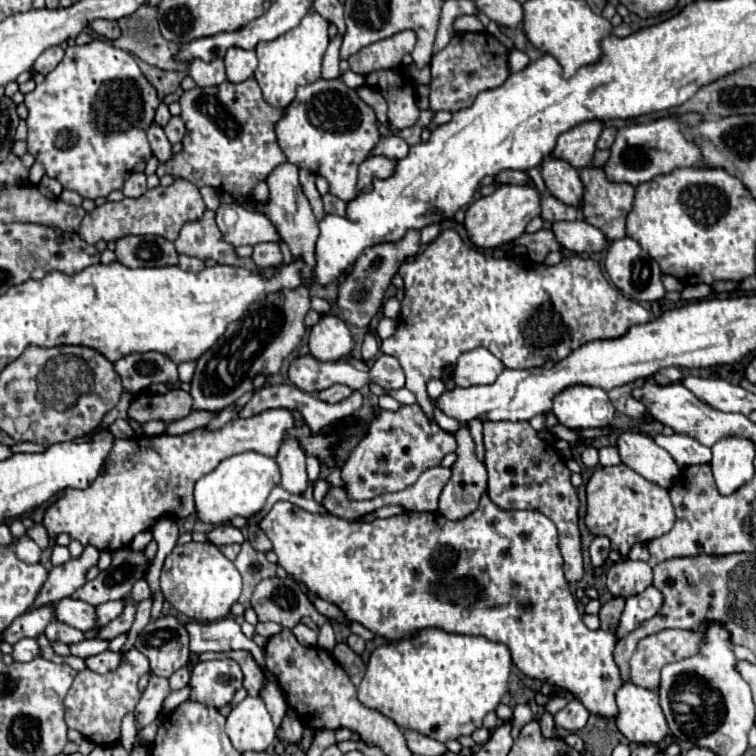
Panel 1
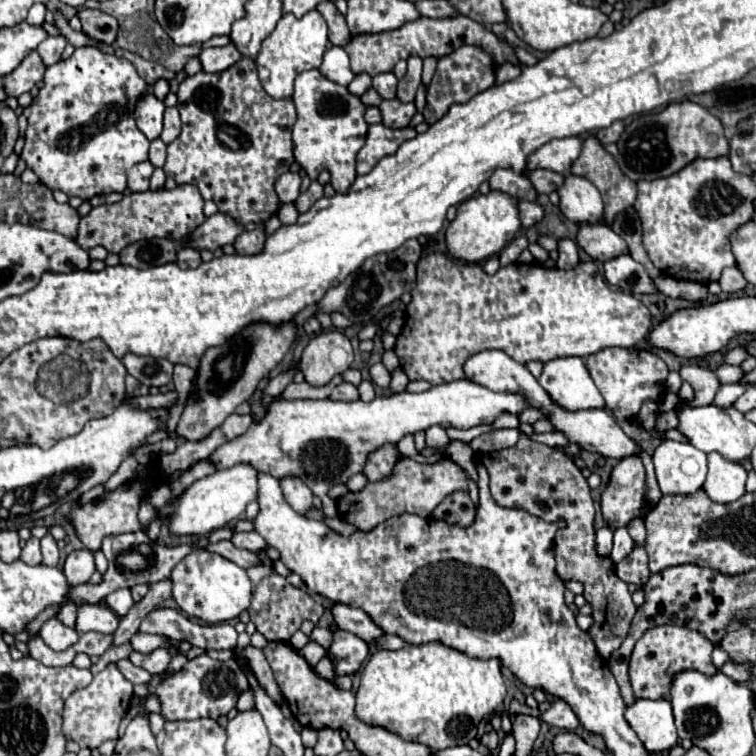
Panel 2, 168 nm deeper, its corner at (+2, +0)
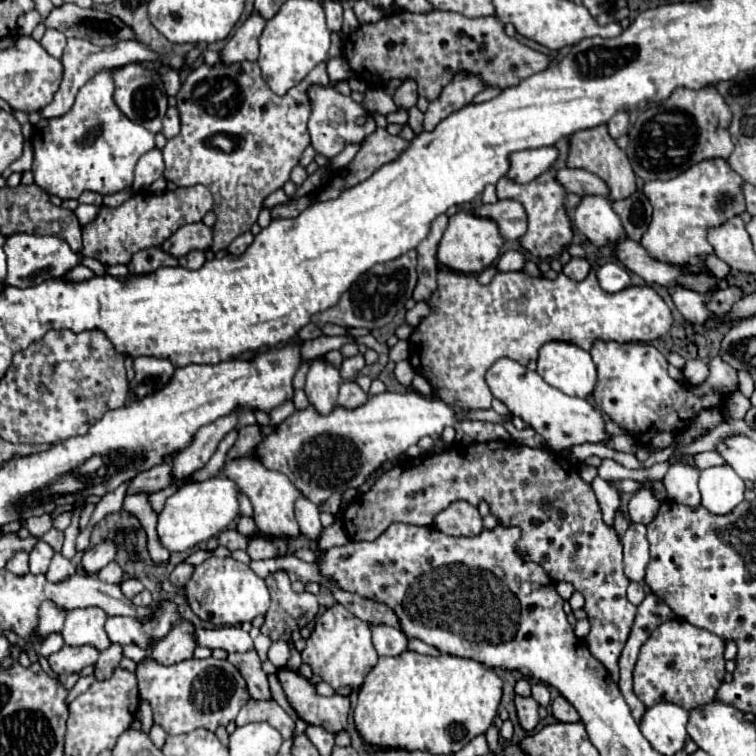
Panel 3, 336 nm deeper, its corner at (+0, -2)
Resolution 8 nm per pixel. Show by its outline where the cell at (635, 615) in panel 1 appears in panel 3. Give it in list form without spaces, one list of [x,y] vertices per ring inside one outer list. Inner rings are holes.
[[[629,583],[629,589],[627,589],[627,599],[633,603],[633,605],[639,605],[645,597],[645,591],[643,591],[643,585],[641,583]]]

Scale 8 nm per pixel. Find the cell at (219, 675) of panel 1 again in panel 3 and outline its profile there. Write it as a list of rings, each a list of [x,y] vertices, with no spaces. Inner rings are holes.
[[[143,659],[135,675],[139,681],[139,697],[153,707],[153,721],[171,735],[187,733],[197,727],[215,731],[219,725],[233,721],[249,699],[245,679],[227,659],[189,659],[171,667]]]

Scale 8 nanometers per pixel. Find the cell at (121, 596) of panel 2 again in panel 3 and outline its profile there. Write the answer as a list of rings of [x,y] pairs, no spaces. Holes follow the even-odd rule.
[[[129,579],[129,581],[123,581],[121,583],[121,591],[123,591],[123,595],[125,597],[129,597],[129,599],[133,599],[137,593],[141,593],[145,587],[143,587],[143,583],[141,581],[137,581],[137,579]]]

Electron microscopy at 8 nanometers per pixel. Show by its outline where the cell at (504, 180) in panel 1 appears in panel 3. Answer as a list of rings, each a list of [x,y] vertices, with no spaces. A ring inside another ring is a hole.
[[[563,167],[555,173],[557,183],[567,191],[567,193],[577,193],[577,195],[603,195],[607,197],[607,185],[595,177],[589,171],[583,169],[569,169]]]

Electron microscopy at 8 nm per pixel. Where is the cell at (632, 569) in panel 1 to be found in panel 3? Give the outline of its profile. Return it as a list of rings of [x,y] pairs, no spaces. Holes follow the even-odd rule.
[[[631,525],[623,537],[623,563],[625,577],[629,581],[643,581],[649,563],[649,543],[645,537],[645,525]]]

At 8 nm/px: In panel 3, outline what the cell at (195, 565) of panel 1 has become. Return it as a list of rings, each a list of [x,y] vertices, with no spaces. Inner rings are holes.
[[[211,557],[197,565],[191,579],[185,583],[185,597],[191,611],[201,621],[209,621],[213,625],[239,625],[243,621],[253,621],[257,615],[263,615],[267,611],[271,601],[265,581],[257,577],[249,565],[231,557]]]

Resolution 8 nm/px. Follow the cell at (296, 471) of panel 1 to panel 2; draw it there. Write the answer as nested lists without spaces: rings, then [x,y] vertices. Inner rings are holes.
[[[293,477],[281,479],[281,487],[283,487],[287,503],[297,513],[307,515],[309,509],[311,509],[311,505],[313,505],[313,493],[311,493],[311,489],[301,479],[293,479]]]

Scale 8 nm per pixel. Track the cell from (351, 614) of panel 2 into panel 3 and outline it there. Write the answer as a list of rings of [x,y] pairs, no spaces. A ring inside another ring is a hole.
[[[369,625],[373,635],[373,647],[379,655],[399,655],[407,649],[407,637],[391,625]]]

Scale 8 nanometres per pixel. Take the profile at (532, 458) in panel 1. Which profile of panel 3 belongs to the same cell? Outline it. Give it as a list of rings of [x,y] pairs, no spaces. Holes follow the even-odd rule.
[[[517,441],[471,443],[471,445],[467,445],[465,449],[463,449],[463,445],[455,443],[455,445],[451,445],[449,449],[445,449],[443,453],[433,453],[433,455],[431,455],[431,453],[425,453],[425,455],[421,455],[421,457],[417,457],[417,459],[407,459],[407,461],[397,463],[393,469],[389,469],[389,471],[371,487],[369,493],[359,493],[359,495],[349,503],[349,507],[347,507],[345,513],[343,513],[343,527],[345,527],[345,533],[347,533],[347,537],[349,537],[351,541],[373,541],[373,539],[377,539],[377,537],[379,537],[391,523],[395,523],[395,521],[415,523],[415,525],[431,525],[431,523],[433,523],[433,517],[435,517],[439,511],[447,509],[449,503],[459,501],[459,499],[465,499],[465,501],[469,501],[471,505],[477,505],[481,499],[485,499],[485,501],[489,503],[491,513],[493,513],[501,523],[519,525],[519,527],[521,527],[523,539],[519,539],[519,551],[527,551],[527,557],[529,557],[529,559],[535,559],[535,561],[551,575],[551,579],[573,583],[573,587],[585,597],[585,611],[587,611],[587,619],[589,619],[589,623],[591,623],[591,631],[589,631],[589,635],[585,637],[585,639],[587,639],[587,647],[589,647],[591,655],[595,655],[595,659],[599,659],[599,661],[607,667],[609,675],[617,681],[617,679],[619,679],[617,659],[619,659],[621,649],[623,649],[623,645],[625,645],[625,641],[627,641],[627,637],[629,637],[629,631],[631,631],[631,625],[633,625],[637,607],[627,601],[627,585],[629,585],[629,579],[623,575],[623,555],[621,555],[621,549],[623,549],[623,547],[621,547],[621,543],[619,543],[619,539],[617,539],[617,533],[615,533],[615,529],[611,529],[611,527],[607,527],[607,525],[603,523],[603,519],[601,519],[601,509],[599,509],[599,505],[597,505],[597,499],[595,499],[595,495],[593,495],[591,485],[585,483],[585,481],[579,477],[579,469],[577,469],[567,457],[563,457],[563,455],[559,455],[559,453],[555,453],[555,451],[549,451],[549,449],[531,449],[531,447],[521,445],[521,443],[517,443]]]

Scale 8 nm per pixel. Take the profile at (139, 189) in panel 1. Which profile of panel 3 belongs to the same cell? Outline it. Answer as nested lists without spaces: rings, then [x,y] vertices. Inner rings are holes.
[[[159,149],[149,151],[147,155],[143,155],[143,159],[139,159],[139,163],[135,167],[135,181],[133,181],[131,189],[135,193],[149,189],[151,183],[163,175],[163,171],[165,171],[165,165],[163,165],[161,151]]]

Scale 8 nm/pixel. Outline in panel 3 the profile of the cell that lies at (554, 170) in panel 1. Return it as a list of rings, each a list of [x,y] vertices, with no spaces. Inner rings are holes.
[[[583,195],[573,211],[573,223],[593,245],[599,247],[615,243],[625,235],[621,219],[601,195]]]

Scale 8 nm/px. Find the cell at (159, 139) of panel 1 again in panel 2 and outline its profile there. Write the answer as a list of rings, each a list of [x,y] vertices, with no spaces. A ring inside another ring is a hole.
[[[151,91],[143,93],[141,97],[137,97],[133,117],[137,121],[137,127],[145,133],[145,137],[149,141],[153,141],[153,139],[157,139],[161,135],[163,111],[165,111],[163,101],[159,101]]]

